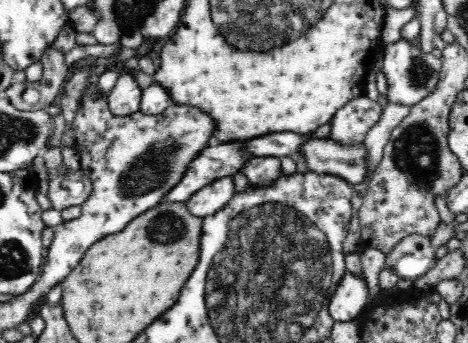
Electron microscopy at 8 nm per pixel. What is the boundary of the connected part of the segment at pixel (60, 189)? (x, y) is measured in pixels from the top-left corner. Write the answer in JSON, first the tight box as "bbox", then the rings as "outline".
{"bbox":[49,169,91,211],"outline":[[[79,169],[75,173],[58,175],[49,180],[49,193],[51,207],[57,211],[80,206],[91,195],[91,180]]]}

